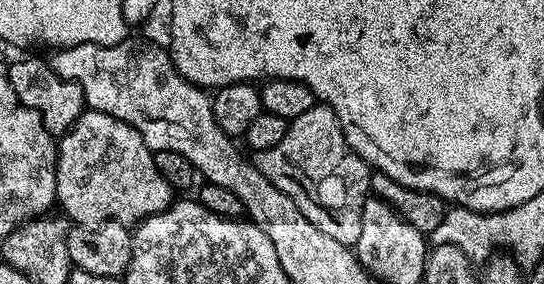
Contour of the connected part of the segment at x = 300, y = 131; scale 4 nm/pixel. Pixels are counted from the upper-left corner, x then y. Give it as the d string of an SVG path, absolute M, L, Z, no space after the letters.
M318 102L311 110L299 114L299 118L289 121L289 129L279 142L279 146L271 146L271 150L263 150L256 153L255 163L257 168L270 180L283 194L290 196L299 206L299 210L323 234L335 238L335 242L343 242L350 246L356 245L359 238L359 230L363 226L363 202L371 194L369 177L371 169L355 150L347 142L347 138L341 129L341 123L335 113L323 103Z

